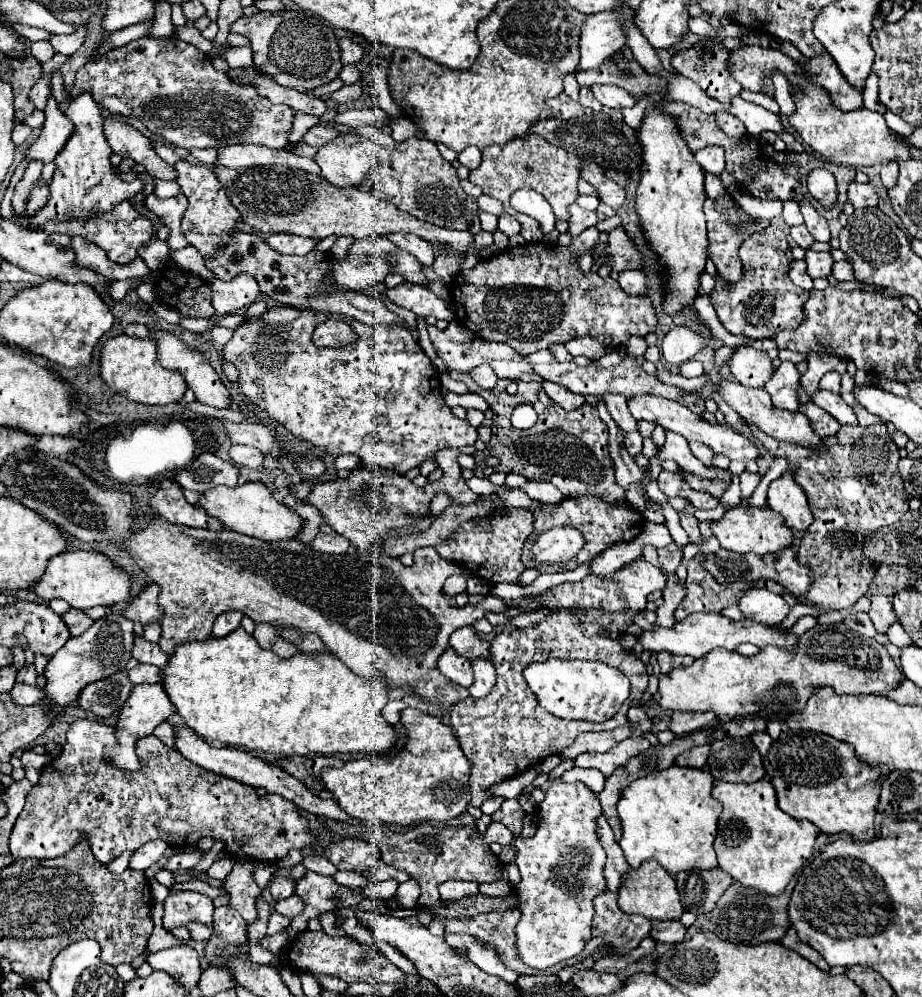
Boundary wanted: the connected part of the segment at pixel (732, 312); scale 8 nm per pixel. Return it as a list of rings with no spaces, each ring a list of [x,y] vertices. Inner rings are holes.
[[[770,225],[744,239],[740,245],[740,259],[744,263],[742,281],[734,283],[732,291],[726,291],[722,287],[726,281],[718,277],[716,291],[710,295],[720,323],[732,335],[742,335],[748,339],[772,339],[778,335],[778,331],[794,329],[804,321],[806,299],[800,299],[802,289],[788,279],[790,257],[792,253],[788,237],[776,225]]]

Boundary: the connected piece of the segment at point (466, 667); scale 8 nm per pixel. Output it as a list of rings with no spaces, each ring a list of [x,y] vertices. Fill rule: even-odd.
[[[446,649],[444,655],[438,659],[438,667],[442,675],[446,675],[450,681],[454,681],[460,687],[468,689],[474,683],[472,665],[466,663],[466,659],[462,659],[460,655],[454,655],[454,651],[450,649]]]

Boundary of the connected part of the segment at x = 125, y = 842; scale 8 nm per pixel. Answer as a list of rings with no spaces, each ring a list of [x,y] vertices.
[[[78,719],[70,725],[66,743],[50,763],[40,771],[40,781],[26,795],[26,805],[10,833],[10,853],[16,859],[52,859],[60,857],[78,845],[78,837],[86,835],[94,857],[100,863],[108,863],[124,851],[136,851],[148,841],[162,839],[170,847],[190,847],[202,837],[212,837],[224,843],[224,853],[230,859],[250,859],[250,861],[278,861],[288,855],[290,849],[304,849],[316,845],[316,837],[308,831],[308,819],[300,815],[298,807],[288,799],[266,793],[258,797],[256,789],[224,775],[214,775],[188,759],[182,759],[178,751],[166,747],[158,737],[148,735],[138,741],[136,753],[142,763],[142,771],[116,771],[102,763],[102,749],[114,743],[114,727],[102,725],[98,721]]]

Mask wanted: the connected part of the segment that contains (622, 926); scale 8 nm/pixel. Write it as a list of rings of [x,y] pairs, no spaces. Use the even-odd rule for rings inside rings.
[[[602,893],[598,895],[598,899],[594,899],[594,909],[596,909],[596,915],[594,915],[594,923],[592,923],[592,939],[590,943],[584,947],[584,951],[580,955],[576,955],[578,963],[586,957],[594,957],[596,961],[602,959],[602,945],[610,945],[612,947],[612,955],[620,955],[620,953],[626,953],[626,951],[632,951],[638,947],[638,943],[648,937],[650,929],[652,929],[652,921],[642,917],[642,915],[626,915],[618,903],[616,903],[616,893]]]

